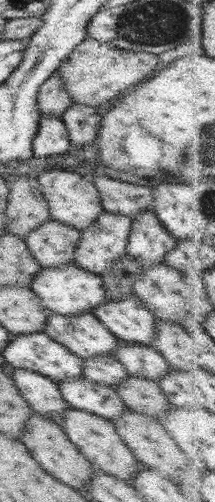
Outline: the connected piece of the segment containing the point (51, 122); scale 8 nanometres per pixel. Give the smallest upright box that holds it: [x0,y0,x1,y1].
[33,114,71,157]

